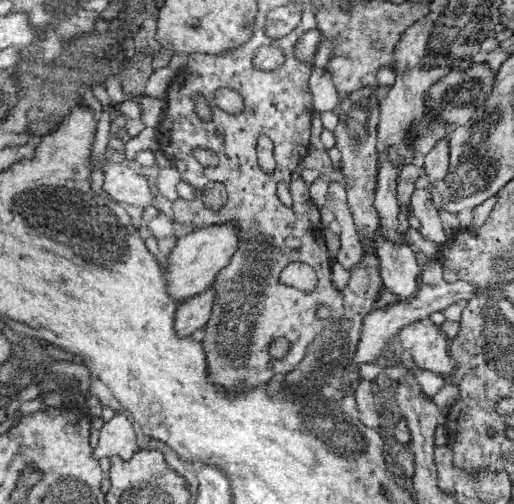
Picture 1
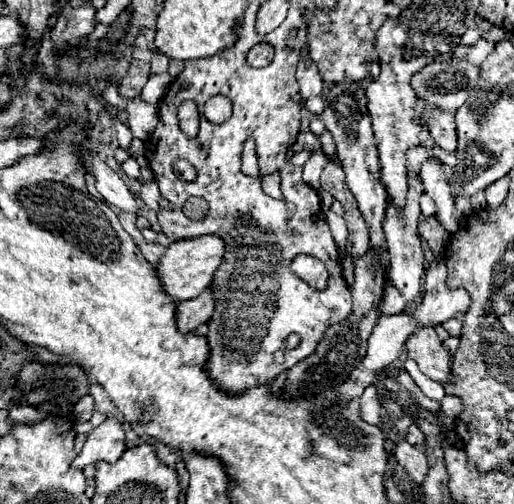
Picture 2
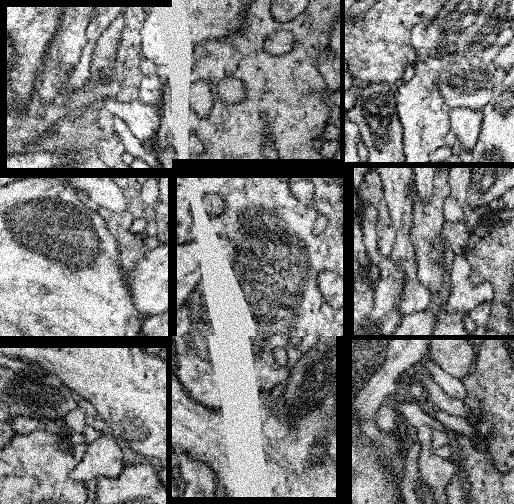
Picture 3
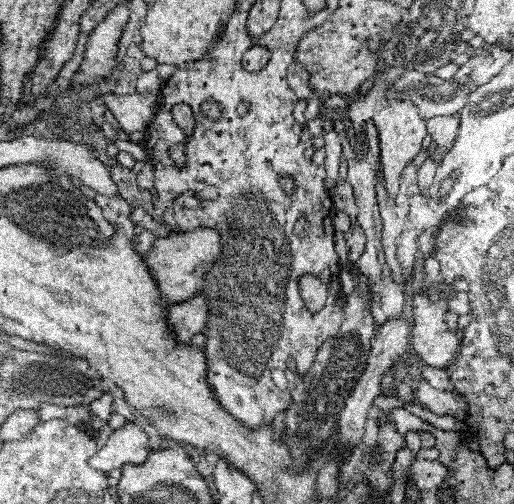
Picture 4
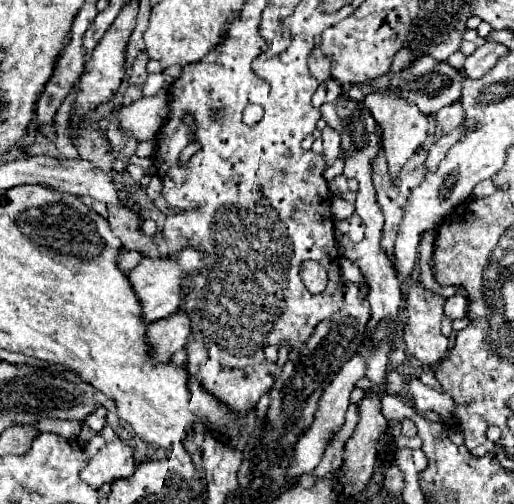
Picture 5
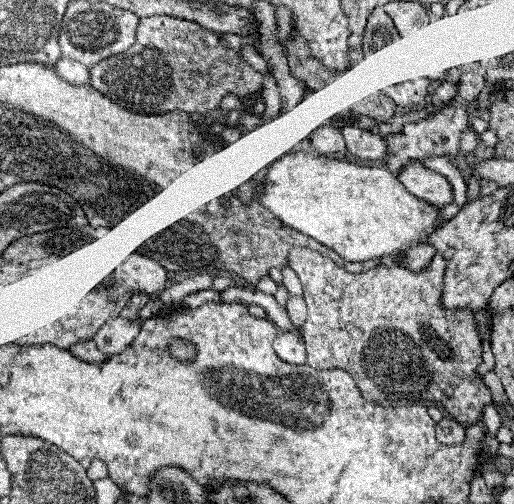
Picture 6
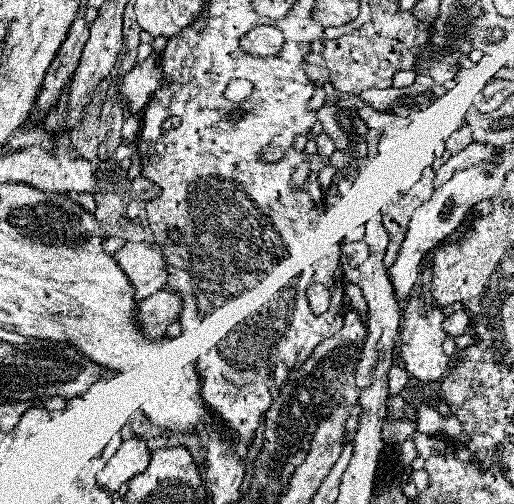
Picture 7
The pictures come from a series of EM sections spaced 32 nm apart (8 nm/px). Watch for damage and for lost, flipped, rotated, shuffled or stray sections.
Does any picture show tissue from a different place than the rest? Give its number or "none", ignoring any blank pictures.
6

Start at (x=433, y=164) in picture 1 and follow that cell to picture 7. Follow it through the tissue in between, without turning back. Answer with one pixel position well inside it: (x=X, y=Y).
(x=459, y=141)

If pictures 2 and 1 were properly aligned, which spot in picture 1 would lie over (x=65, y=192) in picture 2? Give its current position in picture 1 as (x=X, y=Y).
(x=62, y=197)

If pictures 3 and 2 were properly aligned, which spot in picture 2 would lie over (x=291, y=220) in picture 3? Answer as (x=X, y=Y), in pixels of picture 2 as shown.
(x=263, y=214)

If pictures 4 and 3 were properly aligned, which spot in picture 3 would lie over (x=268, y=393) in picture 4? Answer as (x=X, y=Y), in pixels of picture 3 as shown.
(x=267, y=371)

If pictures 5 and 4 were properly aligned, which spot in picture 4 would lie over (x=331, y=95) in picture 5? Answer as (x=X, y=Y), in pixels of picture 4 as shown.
(x=312, y=107)

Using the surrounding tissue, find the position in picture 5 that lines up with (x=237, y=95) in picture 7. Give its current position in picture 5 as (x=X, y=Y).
(x=252, y=119)

